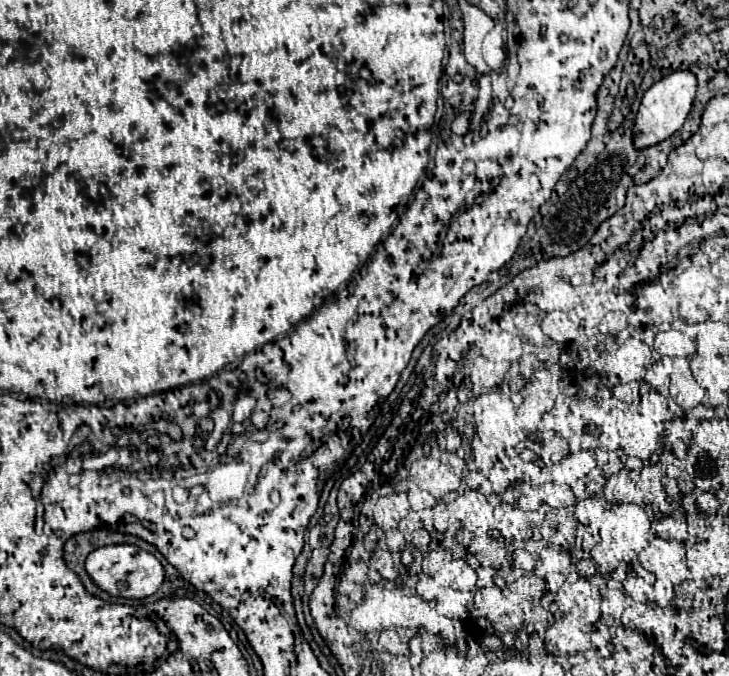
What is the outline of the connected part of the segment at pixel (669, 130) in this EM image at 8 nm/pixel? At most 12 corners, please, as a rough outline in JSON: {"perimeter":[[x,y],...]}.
{"perimeter":[[688,69],[656,81],[634,123],[638,149],[684,125],[698,79]]}

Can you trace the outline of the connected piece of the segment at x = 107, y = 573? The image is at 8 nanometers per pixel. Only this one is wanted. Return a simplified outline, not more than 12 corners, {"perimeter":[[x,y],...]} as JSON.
{"perimeter":[[136,545],[92,551],[86,571],[110,595],[144,599],[162,563]]}

